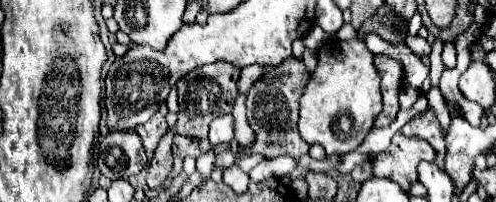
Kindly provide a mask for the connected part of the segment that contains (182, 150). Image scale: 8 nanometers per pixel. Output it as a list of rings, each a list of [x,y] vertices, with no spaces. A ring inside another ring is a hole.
[[[176,134],[172,141],[172,153],[173,153],[173,166],[172,173],[176,176],[181,172],[181,162],[185,156],[193,156],[193,158],[199,158],[201,154],[207,154],[211,150],[211,144],[209,140],[197,140],[197,138],[189,138]],[[175,164],[179,164],[179,172],[173,172]]]

